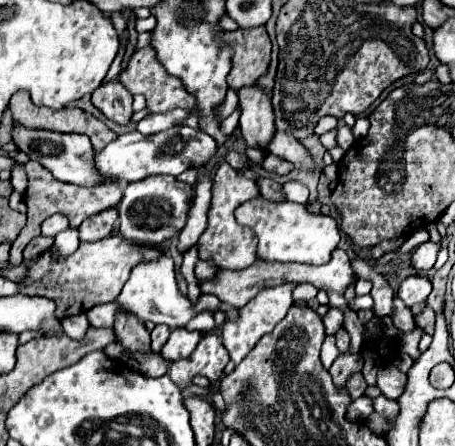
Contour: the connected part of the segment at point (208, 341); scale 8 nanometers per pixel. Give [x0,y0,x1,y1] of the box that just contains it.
[168,333,230,389]

